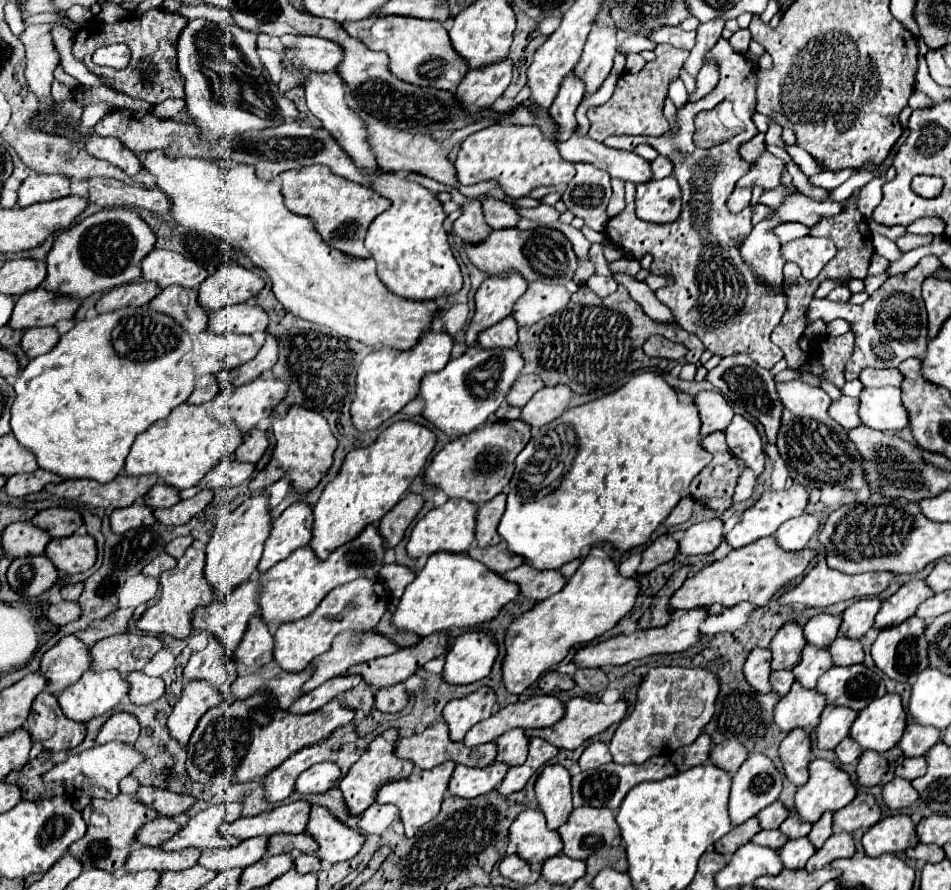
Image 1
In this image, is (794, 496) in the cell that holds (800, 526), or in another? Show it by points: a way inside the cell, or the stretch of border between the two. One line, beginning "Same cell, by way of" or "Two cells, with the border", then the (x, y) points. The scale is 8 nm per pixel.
Two cells, with the border (774, 535), (775, 531), (785, 521), (799, 517), (799, 515), (805, 512)

